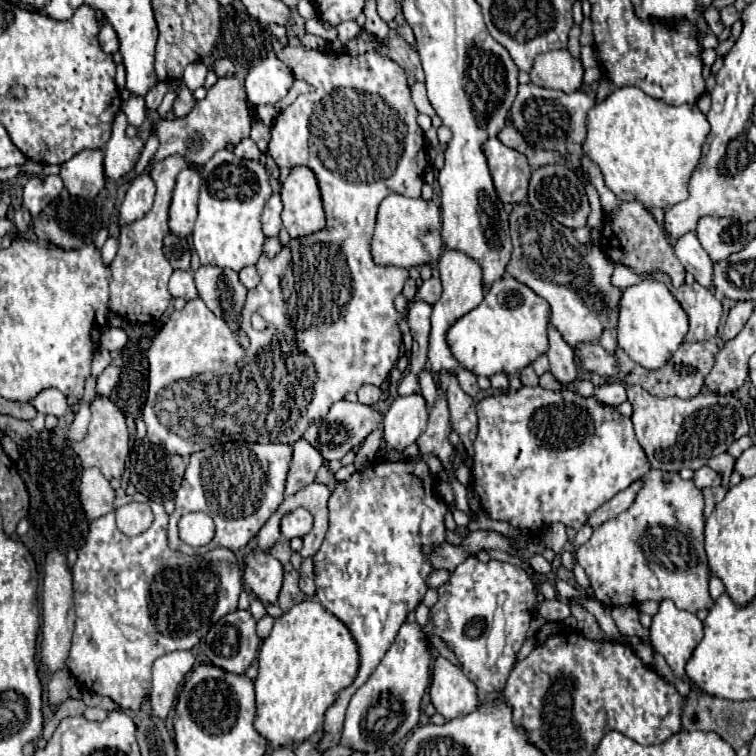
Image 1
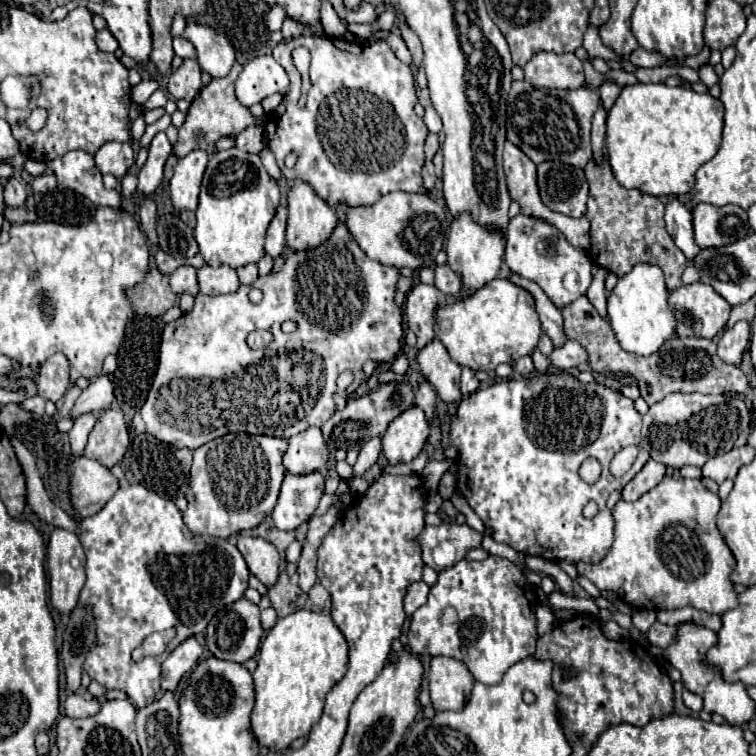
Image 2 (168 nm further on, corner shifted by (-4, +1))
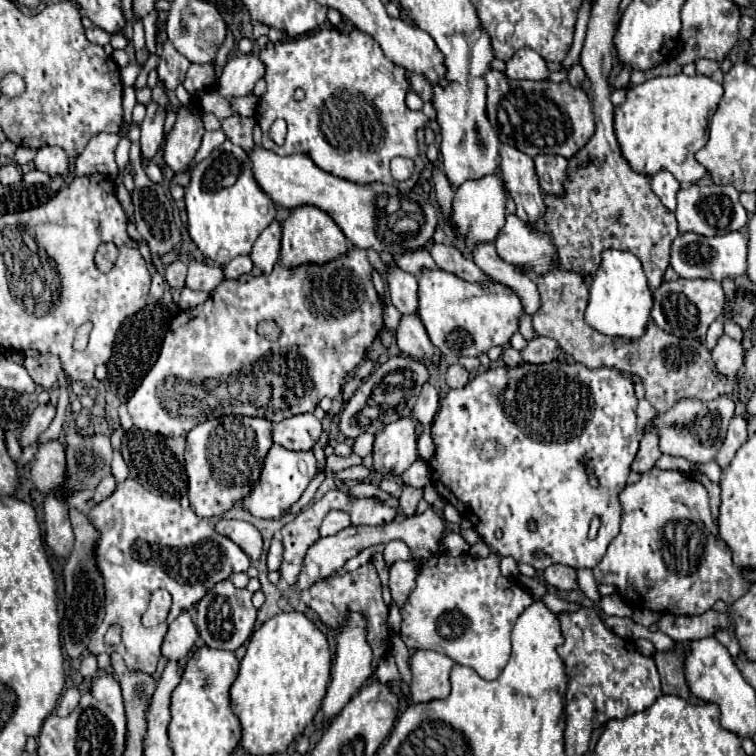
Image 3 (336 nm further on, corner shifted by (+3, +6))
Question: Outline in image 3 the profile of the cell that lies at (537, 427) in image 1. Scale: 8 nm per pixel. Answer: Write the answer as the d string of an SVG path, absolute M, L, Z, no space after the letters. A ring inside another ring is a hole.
M559 361L521 363L517 367L499 365L445 395L431 427L435 451L425 463L437 493L451 503L461 517L473 523L481 539L495 553L509 555L541 571L553 563L571 565L575 569L595 567L611 539L619 533L619 493L625 489L639 447L635 407L633 381L623 377L615 367L603 365L589 369L581 363L569 365ZM583 457L589 459L587 467L593 469L593 475L599 479L597 487L591 487L585 477ZM593 517L601 519L597 539L587 537ZM529 519L537 521L535 533L527 529ZM497 529L503 531L501 539L495 537ZM537 549L545 551L547 557L535 559L533 551Z

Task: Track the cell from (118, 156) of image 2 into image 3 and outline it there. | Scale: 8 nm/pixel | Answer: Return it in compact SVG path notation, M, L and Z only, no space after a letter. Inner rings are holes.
M99 133L89 141L89 145L83 149L83 153L75 159L73 173L75 177L85 177L89 173L103 173L109 179L115 179L119 175L117 163L115 163L115 149L120 141L119 135L111 133Z

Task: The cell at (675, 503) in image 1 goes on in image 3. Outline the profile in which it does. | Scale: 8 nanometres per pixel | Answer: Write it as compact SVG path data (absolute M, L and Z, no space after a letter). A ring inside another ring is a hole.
M653 467L643 473L639 483L625 487L621 493L621 505L621 531L609 543L605 557L593 567L593 573L597 583L615 585L631 607L693 617L709 611L717 599L733 605L749 591L751 581L743 577L743 569L733 565L731 549L719 537L717 523L711 517L707 489L699 481L689 475L681 475L679 471L661 471Z

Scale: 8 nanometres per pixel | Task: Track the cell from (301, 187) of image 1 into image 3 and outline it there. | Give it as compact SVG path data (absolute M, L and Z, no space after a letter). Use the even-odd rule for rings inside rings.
M297 207L289 213L283 223L283 241L281 241L281 263L287 269L307 265L307 263L329 263L347 253L347 239L335 221L317 207Z

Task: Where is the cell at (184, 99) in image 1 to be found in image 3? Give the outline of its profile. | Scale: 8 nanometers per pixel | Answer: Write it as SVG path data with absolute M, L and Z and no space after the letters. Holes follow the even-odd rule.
M167 39L167 41L163 43L163 51L161 51L161 61L159 61L157 73L159 73L159 79L165 83L165 87L167 87L169 91L175 91L177 85L183 83L189 65L191 65L191 63L189 63L189 61L173 47L173 43Z

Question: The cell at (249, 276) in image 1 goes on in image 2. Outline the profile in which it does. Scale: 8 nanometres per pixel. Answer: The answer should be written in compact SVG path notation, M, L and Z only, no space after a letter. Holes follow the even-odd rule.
M248 264L238 268L238 278L242 284L254 284L258 278L258 266L256 264Z

